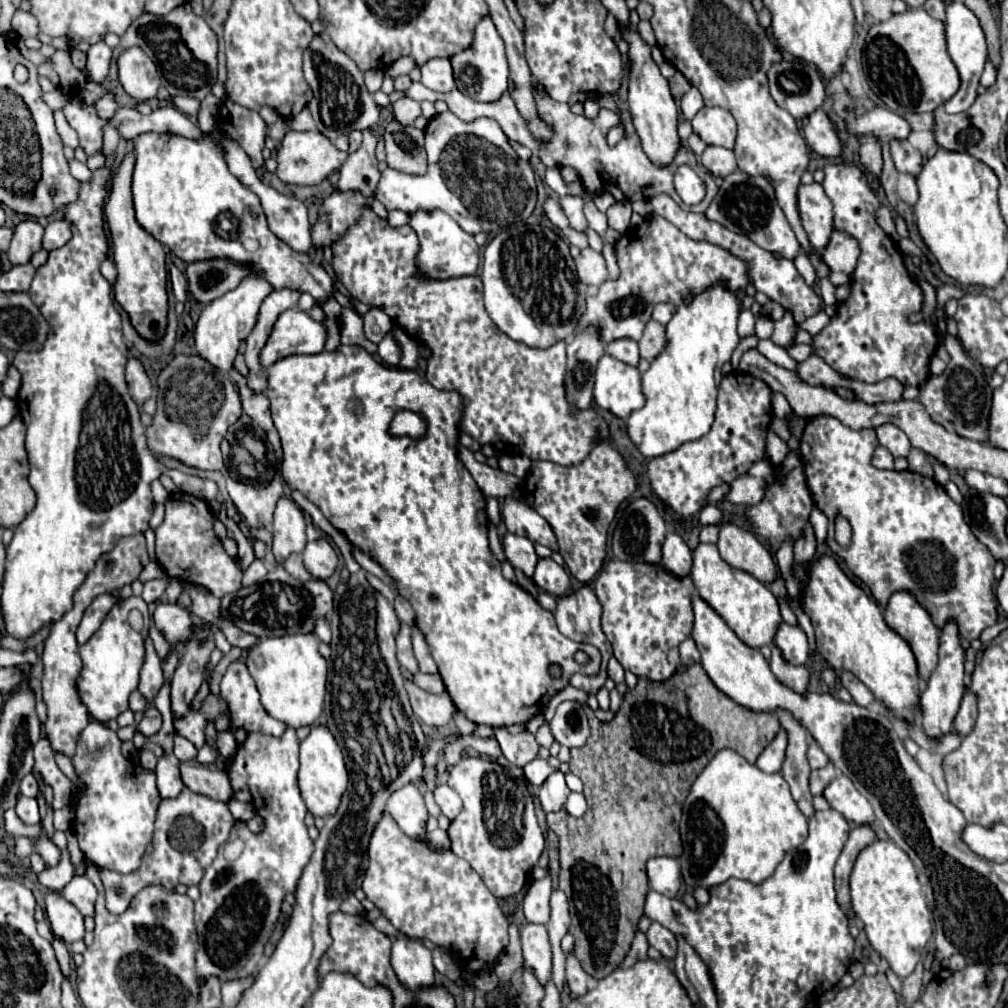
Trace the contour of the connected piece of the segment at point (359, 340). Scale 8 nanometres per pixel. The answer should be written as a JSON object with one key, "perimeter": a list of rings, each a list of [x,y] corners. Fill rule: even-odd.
{"perimeter":[[[343,308],[343,316],[341,316],[341,344],[355,344],[367,350],[369,354],[377,354],[377,344],[369,342],[363,334],[361,316],[347,308]]]}

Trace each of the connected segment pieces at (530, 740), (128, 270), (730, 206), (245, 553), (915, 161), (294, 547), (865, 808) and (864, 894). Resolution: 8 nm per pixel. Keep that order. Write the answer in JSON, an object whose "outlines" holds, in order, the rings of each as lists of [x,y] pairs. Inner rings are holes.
{"outlines":[[[[495,728],[495,738],[501,746],[503,756],[519,768],[523,768],[527,762],[537,758],[539,746],[535,742],[535,736],[529,734],[527,730],[519,734],[509,734],[505,728]]],[[[135,152],[125,154],[123,162],[119,164],[109,200],[105,204],[105,220],[111,232],[111,246],[113,246],[113,260],[117,266],[117,280],[113,286],[115,300],[125,308],[131,316],[131,324],[135,330],[147,340],[159,340],[167,326],[167,272],[165,272],[165,250],[163,244],[157,242],[145,228],[139,226],[133,210],[131,198],[131,174],[135,166]]],[[[735,170],[733,174],[725,176],[719,186],[719,192],[717,192],[715,200],[711,202],[711,206],[707,208],[705,216],[735,234],[747,236],[763,250],[779,252],[781,256],[785,256],[789,260],[793,260],[801,250],[797,236],[793,234],[793,228],[789,226],[783,210],[777,206],[775,190],[773,190],[769,178],[765,178],[765,176],[749,176],[741,170]]],[[[235,528],[235,532],[233,532],[233,540],[237,542],[237,548],[239,548],[239,554],[237,554],[237,564],[239,564],[239,568],[245,572],[245,570],[249,568],[249,564],[255,560],[253,546],[251,546],[251,542],[247,540],[247,536],[245,536],[239,528]],[[235,534],[239,534],[239,536],[235,536]]],[[[891,140],[891,154],[899,172],[911,174],[913,178],[921,172],[923,156],[907,140]]],[[[281,496],[275,508],[273,522],[273,554],[281,564],[291,552],[301,552],[307,544],[305,536],[305,514],[287,496]]],[[[837,776],[831,780],[823,792],[829,806],[841,812],[849,822],[855,824],[873,824],[873,808],[865,796],[857,792],[853,782],[847,776]]],[[[877,840],[861,850],[851,872],[851,906],[865,924],[865,934],[873,950],[889,962],[899,980],[913,974],[933,936],[931,910],[927,908],[917,872],[909,856],[891,840]]]]}

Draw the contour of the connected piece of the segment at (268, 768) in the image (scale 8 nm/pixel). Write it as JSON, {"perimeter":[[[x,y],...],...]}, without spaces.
{"perimeter":[[[289,728],[281,738],[267,736],[267,734],[257,734],[257,732],[255,732],[255,734],[253,734],[253,732],[247,734],[247,740],[237,748],[235,758],[233,758],[231,764],[229,764],[229,778],[231,778],[233,788],[237,788],[237,790],[246,790],[251,793],[253,804],[255,804],[258,814],[264,819],[265,830],[259,832],[259,834],[253,834],[245,824],[235,824],[231,840],[241,838],[241,840],[245,842],[245,848],[243,848],[243,852],[241,852],[241,856],[239,856],[237,860],[227,860],[227,858],[223,856],[223,850],[219,850],[219,856],[217,856],[217,858],[213,860],[213,864],[205,870],[205,874],[203,874],[201,882],[199,882],[201,896],[199,896],[199,900],[195,900],[195,930],[197,930],[197,938],[199,938],[199,940],[197,940],[197,942],[199,942],[199,948],[197,948],[197,956],[195,956],[195,970],[197,970],[197,976],[199,976],[201,980],[203,980],[203,978],[217,976],[221,982],[227,982],[227,980],[249,978],[249,976],[255,974],[255,970],[257,970],[257,966],[259,966],[259,962],[261,962],[261,958],[263,958],[263,946],[267,944],[271,932],[275,930],[277,918],[279,918],[279,914],[281,914],[281,902],[283,902],[283,898],[285,898],[287,892],[293,892],[293,890],[295,890],[297,880],[299,880],[299,876],[301,876],[301,870],[305,868],[305,864],[307,864],[309,858],[311,858],[311,852],[313,852],[313,840],[309,838],[309,834],[307,834],[307,826],[303,824],[303,818],[305,818],[305,814],[307,814],[307,806],[305,806],[305,802],[303,802],[303,798],[301,798],[301,794],[299,794],[297,772],[299,772],[299,740],[297,740],[293,728]]]}

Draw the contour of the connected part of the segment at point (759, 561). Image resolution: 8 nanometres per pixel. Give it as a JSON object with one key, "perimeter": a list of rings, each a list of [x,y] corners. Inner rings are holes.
{"perimeter":[[[727,522],[719,526],[719,554],[733,568],[745,570],[761,582],[771,582],[777,576],[777,564],[771,552],[747,530]]]}

